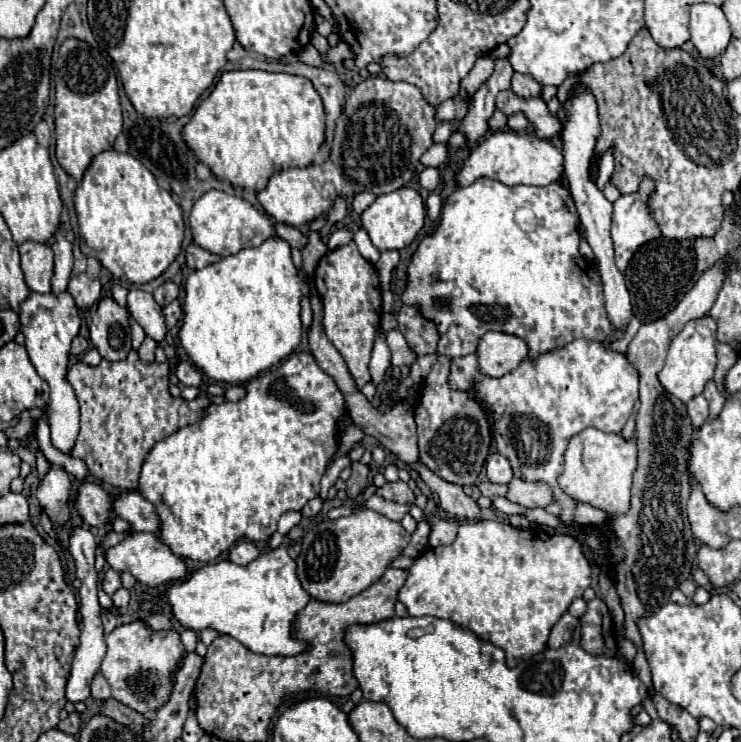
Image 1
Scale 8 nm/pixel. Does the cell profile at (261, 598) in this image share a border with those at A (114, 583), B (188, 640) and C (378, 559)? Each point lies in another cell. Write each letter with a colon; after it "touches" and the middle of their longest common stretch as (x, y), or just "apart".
A: apart
B: touches (191, 629)
C: touches (300, 581)

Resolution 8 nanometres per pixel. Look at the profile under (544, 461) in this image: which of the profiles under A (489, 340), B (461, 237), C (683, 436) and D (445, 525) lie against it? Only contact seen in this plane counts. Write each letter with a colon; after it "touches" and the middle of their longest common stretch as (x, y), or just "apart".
A: touches (491, 376)
B: touches (564, 346)
C: touches (638, 379)
D: apart

